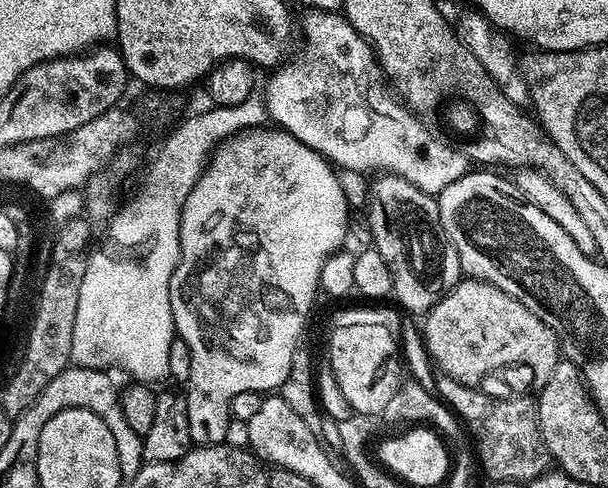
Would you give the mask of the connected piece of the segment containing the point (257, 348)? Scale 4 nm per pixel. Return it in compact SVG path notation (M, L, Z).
M254 128L229 138L224 143L221 143L211 155L208 165L205 167L204 175L196 181L194 188L190 192L190 196L186 198L182 212L182 220L180 221L180 259L174 268L174 272L170 276L170 312L172 313L172 324L175 333L186 344L186 348L190 348L190 380L186 384L186 416L190 420L190 436L196 446L218 446L224 444L226 440L226 430L228 422L233 419L231 412L231 402L236 394L240 392L276 392L279 391L282 380L286 380L286 376L290 372L290 364L297 357L296 345L300 342L300 333L304 330L304 325L308 322L308 313L312 310L312 301L315 300L316 294L320 290L320 273L322 272L322 264L326 264L326 260L337 250L345 245L344 237L348 234L348 213L350 207L346 196L342 192L340 177L334 169L333 163L322 157L316 150L312 150L306 144L302 144L302 140L298 140L292 134L288 134L285 130L279 128L268 129Z

